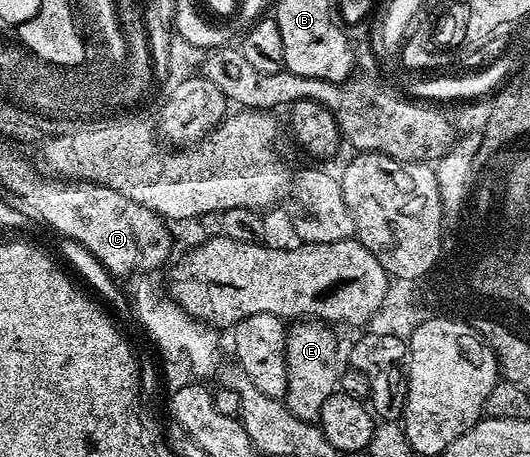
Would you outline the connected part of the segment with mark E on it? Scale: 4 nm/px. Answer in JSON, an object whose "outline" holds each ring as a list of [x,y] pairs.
{"outline":[[[305,319],[288,326],[285,335],[285,366],[287,387],[283,398],[285,406],[304,421],[320,422],[323,403],[338,392],[337,337],[324,321]]]}

